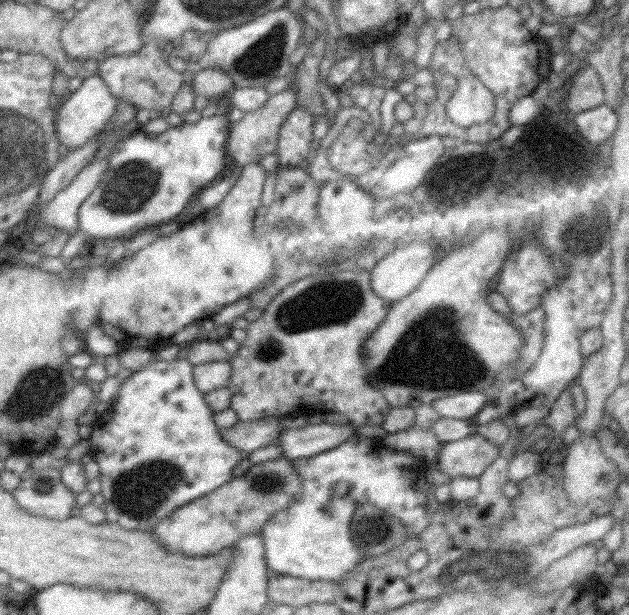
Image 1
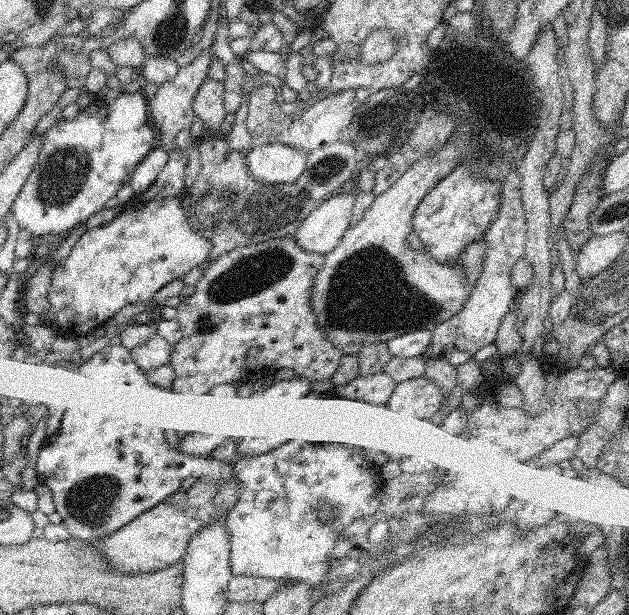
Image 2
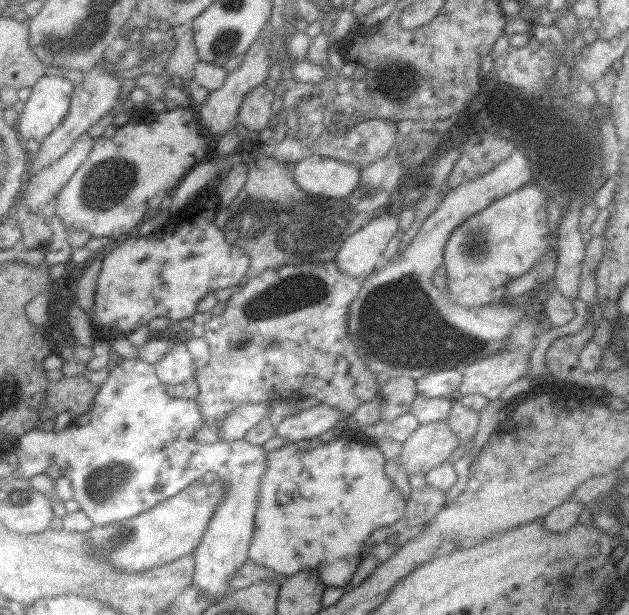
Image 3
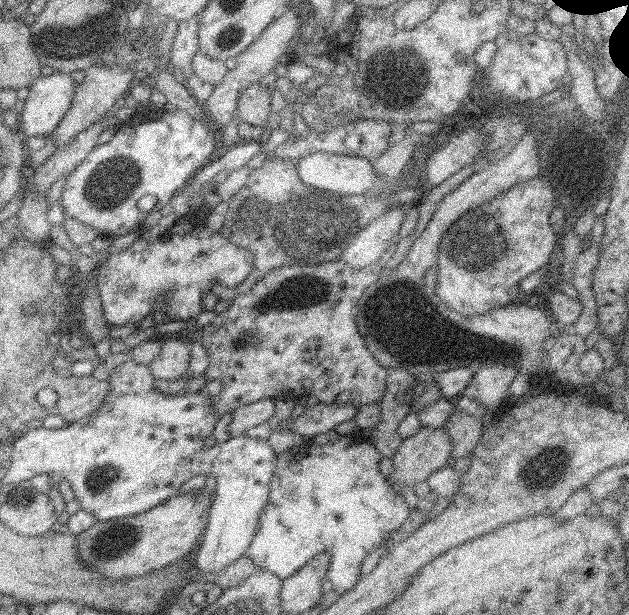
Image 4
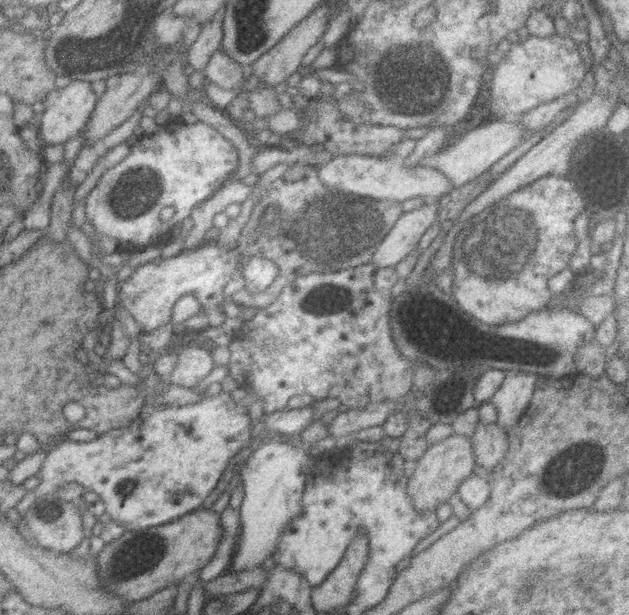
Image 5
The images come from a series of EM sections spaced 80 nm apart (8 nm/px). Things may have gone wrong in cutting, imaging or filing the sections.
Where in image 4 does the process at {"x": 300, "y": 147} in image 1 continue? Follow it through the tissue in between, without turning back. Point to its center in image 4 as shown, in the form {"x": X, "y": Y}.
{"x": 253, "y": 106}

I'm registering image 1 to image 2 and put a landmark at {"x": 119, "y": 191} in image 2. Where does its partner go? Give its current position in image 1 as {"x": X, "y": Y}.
{"x": 192, "y": 207}

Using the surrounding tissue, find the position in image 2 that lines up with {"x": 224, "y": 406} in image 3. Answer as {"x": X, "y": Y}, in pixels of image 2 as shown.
{"x": 203, "y": 385}

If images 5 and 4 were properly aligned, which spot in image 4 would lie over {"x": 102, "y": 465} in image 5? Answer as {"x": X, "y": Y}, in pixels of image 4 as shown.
{"x": 76, "y": 453}

